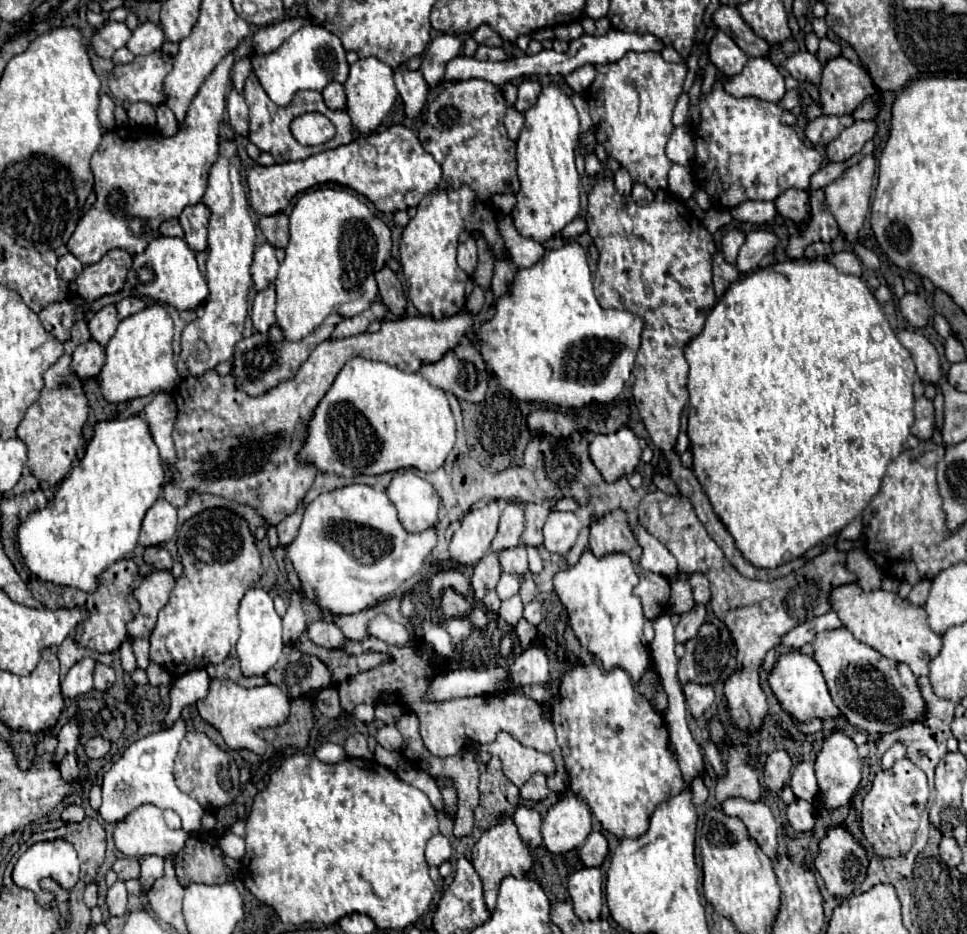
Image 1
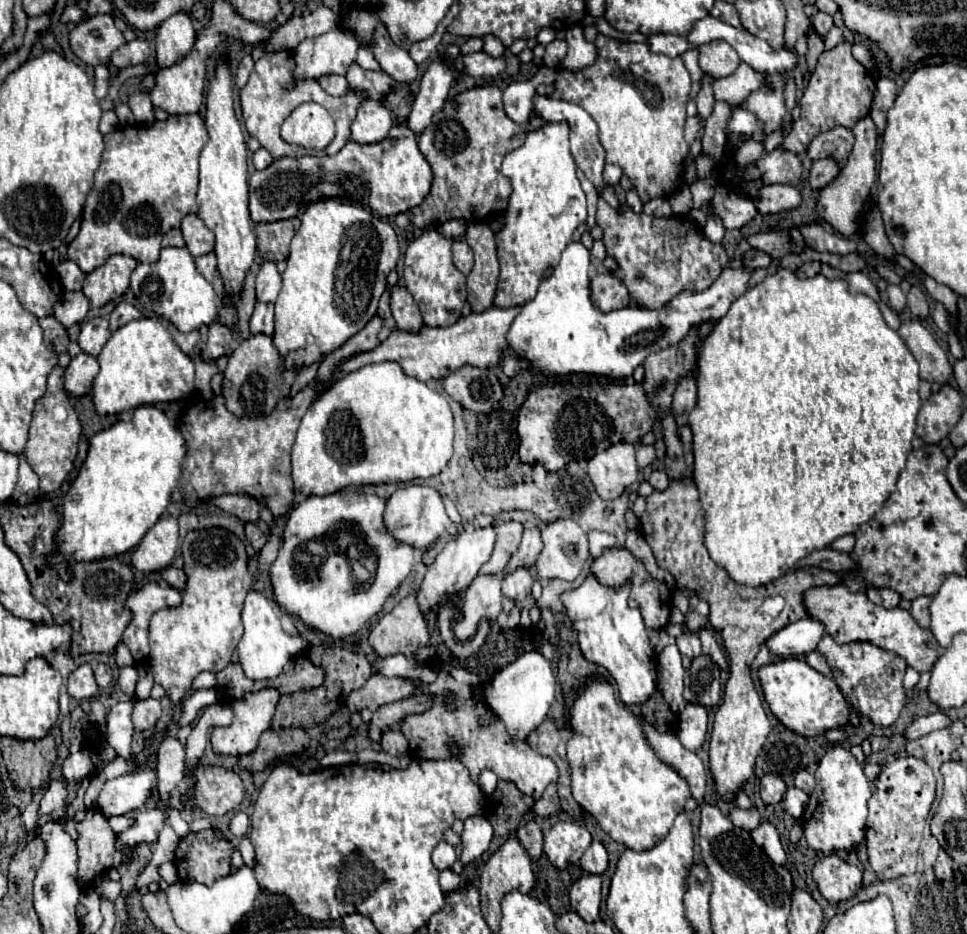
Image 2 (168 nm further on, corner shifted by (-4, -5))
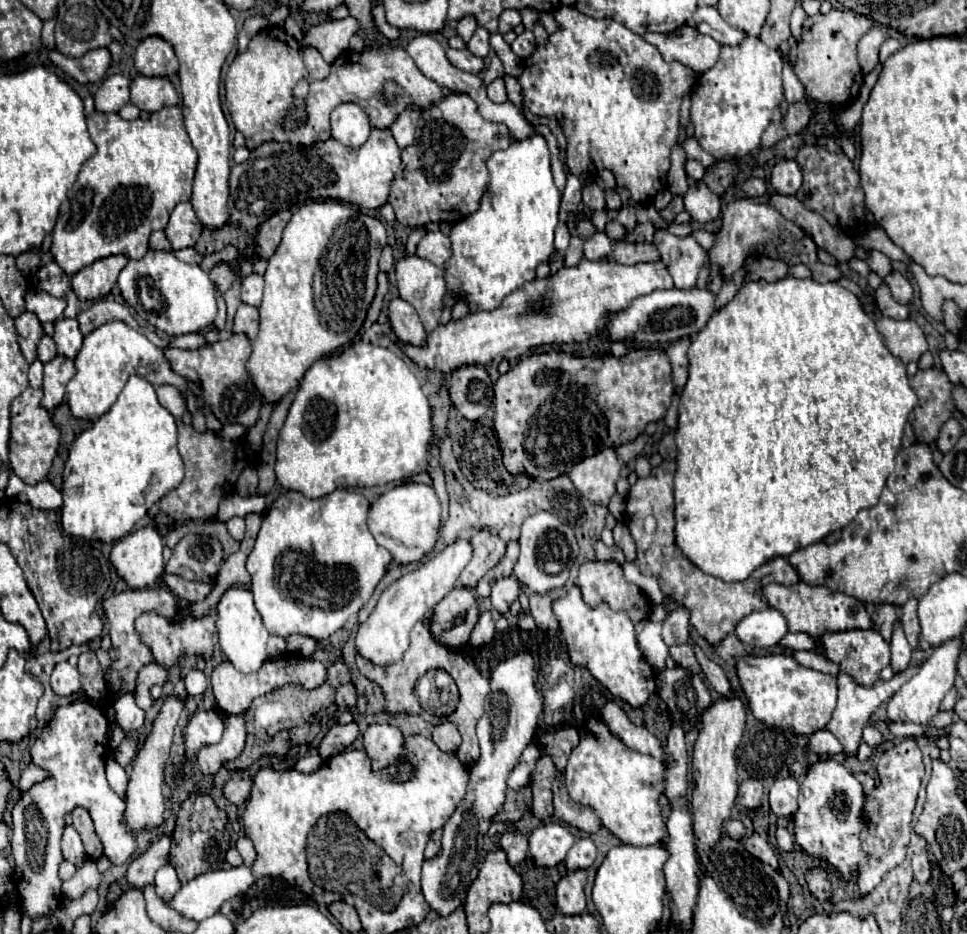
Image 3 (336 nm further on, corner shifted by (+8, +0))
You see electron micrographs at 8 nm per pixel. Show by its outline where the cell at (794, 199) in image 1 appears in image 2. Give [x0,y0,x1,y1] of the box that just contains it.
[755,185,801,215]

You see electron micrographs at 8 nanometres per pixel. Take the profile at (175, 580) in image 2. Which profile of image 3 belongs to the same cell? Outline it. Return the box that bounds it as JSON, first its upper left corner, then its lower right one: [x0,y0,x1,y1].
[163,574,215,602]

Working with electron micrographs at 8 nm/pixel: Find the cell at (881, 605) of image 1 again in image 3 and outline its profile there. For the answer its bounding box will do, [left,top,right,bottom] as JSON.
[761,582,873,638]

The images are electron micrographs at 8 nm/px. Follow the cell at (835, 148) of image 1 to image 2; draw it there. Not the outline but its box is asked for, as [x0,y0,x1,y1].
[809,157,841,189]

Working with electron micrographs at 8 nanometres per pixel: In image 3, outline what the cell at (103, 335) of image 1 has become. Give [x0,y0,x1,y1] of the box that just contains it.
[53,318,83,358]

